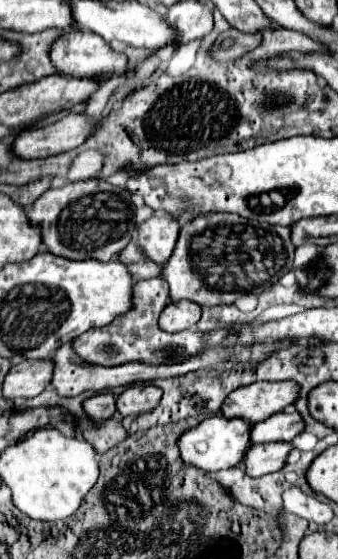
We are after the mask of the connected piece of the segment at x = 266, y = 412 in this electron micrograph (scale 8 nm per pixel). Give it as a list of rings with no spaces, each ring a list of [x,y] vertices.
[[[295,381],[251,383],[249,387],[239,387],[237,391],[233,391],[233,395],[225,399],[221,413],[227,419],[241,417],[245,421],[257,423],[293,405],[299,389],[301,387]]]

